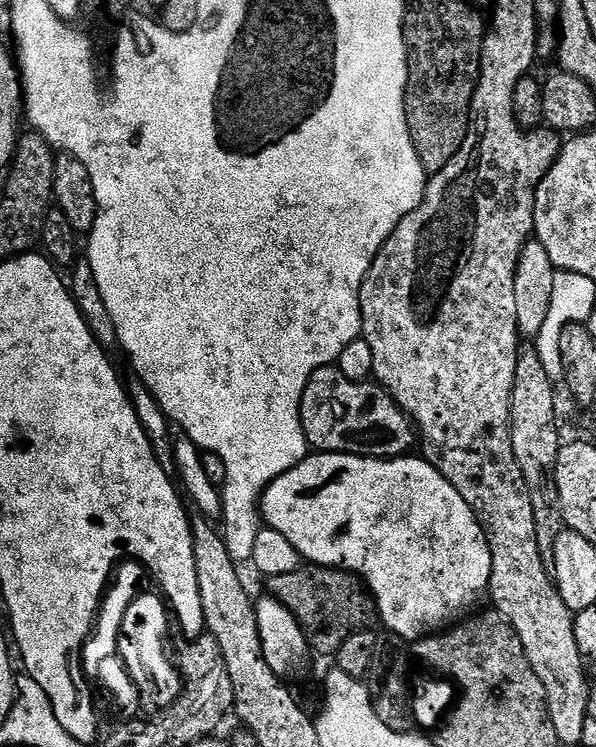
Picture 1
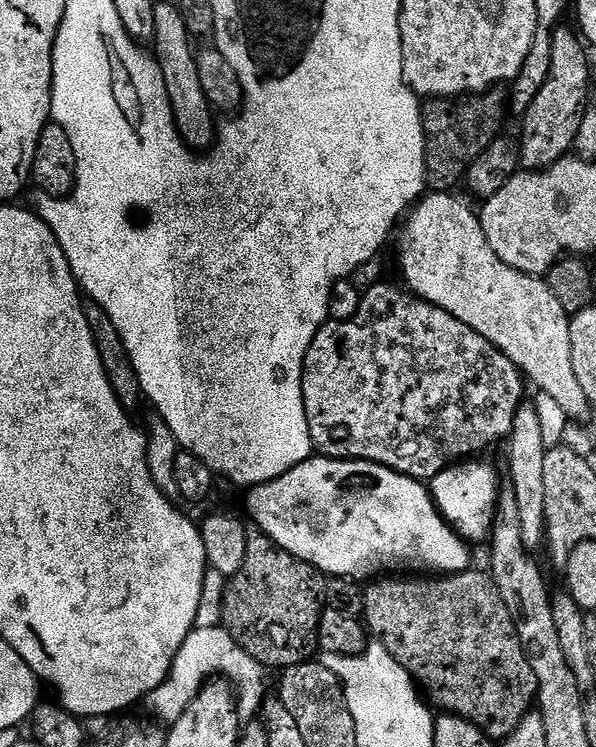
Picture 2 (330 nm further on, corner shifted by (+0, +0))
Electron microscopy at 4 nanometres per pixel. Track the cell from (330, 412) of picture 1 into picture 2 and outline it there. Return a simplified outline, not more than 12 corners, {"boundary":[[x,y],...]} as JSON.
{"boundary":[[403,287],[306,350],[312,447],[430,482],[526,377]]}

